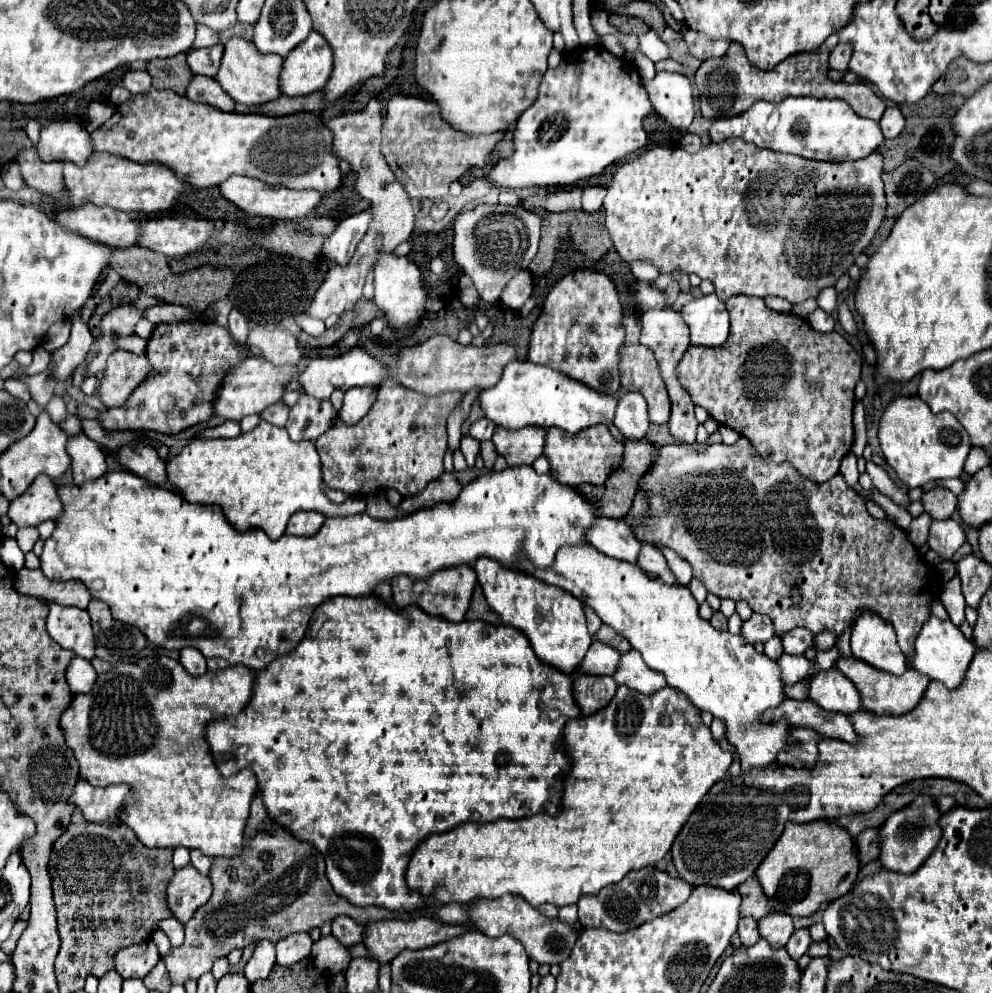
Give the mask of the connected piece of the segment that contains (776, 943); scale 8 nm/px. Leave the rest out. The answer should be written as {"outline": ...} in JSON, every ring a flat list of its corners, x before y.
{"outline":[[788,914,764,916,762,920,758,920,758,932,762,938,768,940,768,944,772,948,784,948,794,932,792,916,788,916]]}

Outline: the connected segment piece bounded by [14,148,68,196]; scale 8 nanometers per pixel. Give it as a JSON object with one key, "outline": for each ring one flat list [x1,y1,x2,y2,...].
{"outline":[[36,148,18,150,14,162,20,166,20,174,30,188,36,188,42,194,68,194,62,180,62,164,60,162,42,162]]}

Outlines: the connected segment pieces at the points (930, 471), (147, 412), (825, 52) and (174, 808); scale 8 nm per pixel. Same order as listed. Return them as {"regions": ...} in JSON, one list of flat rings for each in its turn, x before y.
{"regions":[[[918,396,896,398,884,410,880,418,878,438,884,460,910,488,924,486,938,478,958,478,970,452,970,436,966,436,962,424,958,424,948,412,932,414,928,404,924,404]],[[188,320,176,324,156,324,148,344,146,358,152,372,138,384,120,408,102,410,98,416,106,432,114,430,154,430,182,432,194,424,214,416,214,396,224,382,224,376,248,356,248,344,238,344,228,328,210,320]],[[832,34,826,44,822,44,818,50,812,52,800,52,794,54,790,58,786,58,782,64,778,64,774,70,760,70,754,68,748,58,744,48,738,42,732,42,726,56,720,58,708,58,702,62,702,66,696,70,696,96,700,100,706,100,704,106,712,106,716,112,716,118,730,118,730,116,738,116,740,112,748,110,754,102,758,100,766,100,766,102,782,102,788,96,814,96,814,98,842,98,846,100,852,110,858,116,870,118,870,120,880,120,884,110,886,110,886,102,870,88,870,84,858,84,858,86,838,86,836,82,832,82,828,78,828,56,834,50,834,46,838,44,838,36]],[[142,658,136,664,120,664,110,668,110,672,98,674,94,690,88,694,74,694,68,710,60,716,60,728,86,782,102,788,112,784,130,786,130,794,120,810,120,822,126,824,142,844,148,848,198,848,210,858,230,858,242,852,242,834,250,802,256,794,256,778,252,770,222,778,204,740,204,728,214,718,238,714,250,700,252,686,254,674,242,666,190,676,174,658]]]}

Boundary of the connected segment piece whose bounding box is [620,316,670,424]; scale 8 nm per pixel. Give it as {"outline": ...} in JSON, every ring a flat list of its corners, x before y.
{"outline":[[624,316,622,318,622,328,626,330,626,338,624,338,624,346,620,350,620,374,622,374,622,388,630,390,630,392,640,392,646,402,648,402,648,416,650,422,654,424,664,424,670,418,670,398,666,392,666,384,660,378,658,372,658,362,654,360,654,354,650,352,650,348,642,346,638,342,638,336,642,332,640,328,642,324,638,324,636,316]]}

